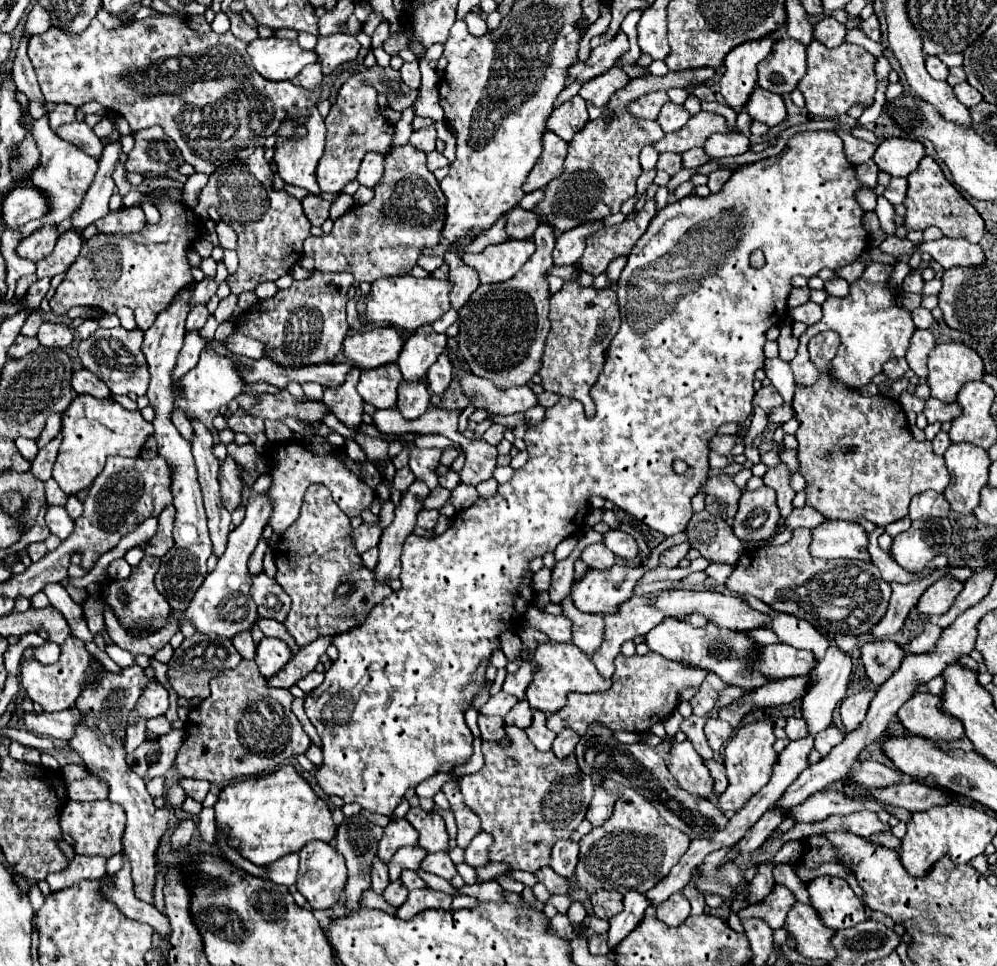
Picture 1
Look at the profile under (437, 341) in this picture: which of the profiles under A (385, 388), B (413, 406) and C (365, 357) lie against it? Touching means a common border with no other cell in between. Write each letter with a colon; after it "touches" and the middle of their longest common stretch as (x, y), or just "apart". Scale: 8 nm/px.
A: touches (399, 369)
B: touches (413, 381)
C: touches (400, 351)

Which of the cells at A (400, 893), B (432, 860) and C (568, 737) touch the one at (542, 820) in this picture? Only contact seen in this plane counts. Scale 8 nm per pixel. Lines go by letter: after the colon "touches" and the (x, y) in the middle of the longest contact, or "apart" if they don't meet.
A: apart
B: apart
C: touches (560, 758)

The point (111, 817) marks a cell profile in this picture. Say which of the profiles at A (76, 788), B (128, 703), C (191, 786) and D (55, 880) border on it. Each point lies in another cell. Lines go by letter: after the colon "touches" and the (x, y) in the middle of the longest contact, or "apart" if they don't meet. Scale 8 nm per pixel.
A: touches (88, 800)
B: touches (125, 820)
C: apart
D: touches (92, 854)

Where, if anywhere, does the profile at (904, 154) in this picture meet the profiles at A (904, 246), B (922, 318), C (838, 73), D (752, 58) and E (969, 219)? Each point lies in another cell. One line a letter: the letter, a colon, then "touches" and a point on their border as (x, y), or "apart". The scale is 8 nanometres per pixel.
A: apart
B: apart
C: apart
D: apart
E: touches (918, 166)

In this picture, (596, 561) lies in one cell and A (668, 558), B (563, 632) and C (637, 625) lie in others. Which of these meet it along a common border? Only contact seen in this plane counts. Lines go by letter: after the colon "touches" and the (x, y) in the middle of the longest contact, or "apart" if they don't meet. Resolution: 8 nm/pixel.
A: apart
B: apart
C: apart

